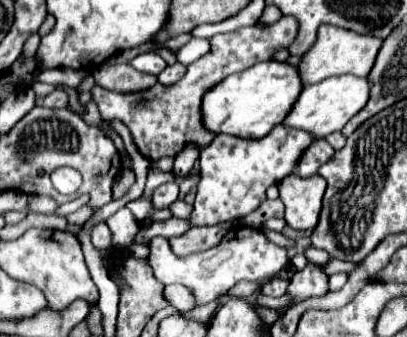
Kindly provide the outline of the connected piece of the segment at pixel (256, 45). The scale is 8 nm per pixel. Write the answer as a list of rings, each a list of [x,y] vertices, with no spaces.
[[[282,17],[280,21],[260,27],[244,27],[234,33],[226,35],[216,35],[210,39],[212,49],[190,63],[186,67],[186,75],[174,83],[174,85],[162,85],[156,83],[154,87],[138,93],[118,93],[118,91],[108,91],[104,87],[94,85],[92,87],[92,99],[98,105],[100,117],[102,117],[102,127],[112,129],[110,121],[120,119],[132,133],[132,141],[138,147],[138,151],[148,159],[148,161],[158,161],[162,157],[176,157],[186,145],[196,145],[200,151],[216,137],[202,129],[202,119],[200,119],[200,103],[202,95],[216,83],[220,83],[224,77],[232,73],[240,73],[260,61],[268,61],[272,57],[272,51],[276,47],[288,47],[292,39],[296,37],[298,23],[294,17]]]

